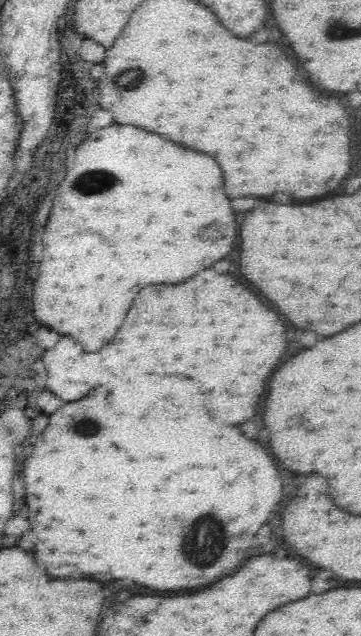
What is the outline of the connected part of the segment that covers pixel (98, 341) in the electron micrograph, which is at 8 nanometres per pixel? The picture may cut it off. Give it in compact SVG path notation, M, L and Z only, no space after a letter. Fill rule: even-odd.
M112 125L106 129L94 131L86 141L82 141L76 148L73 161L74 167L68 171L64 183L58 187L58 197L54 201L50 221L44 233L44 257L40 261L40 275L34 283L34 317L40 325L48 325L50 329L74 337L86 351L98 351L104 347L120 329L122 319L126 317L136 293L144 289L146 285L160 285L160 283L180 283L192 275L196 275L202 269L212 267L218 259L224 259L232 247L234 247L234 237L236 237L236 217L230 205L230 199L224 193L224 177L220 165L204 153L196 153L192 149L184 149L156 133L148 133L144 129L138 129L134 125ZM206 229L216 229L218 235L208 235L214 237L214 241L206 241L202 235Z

